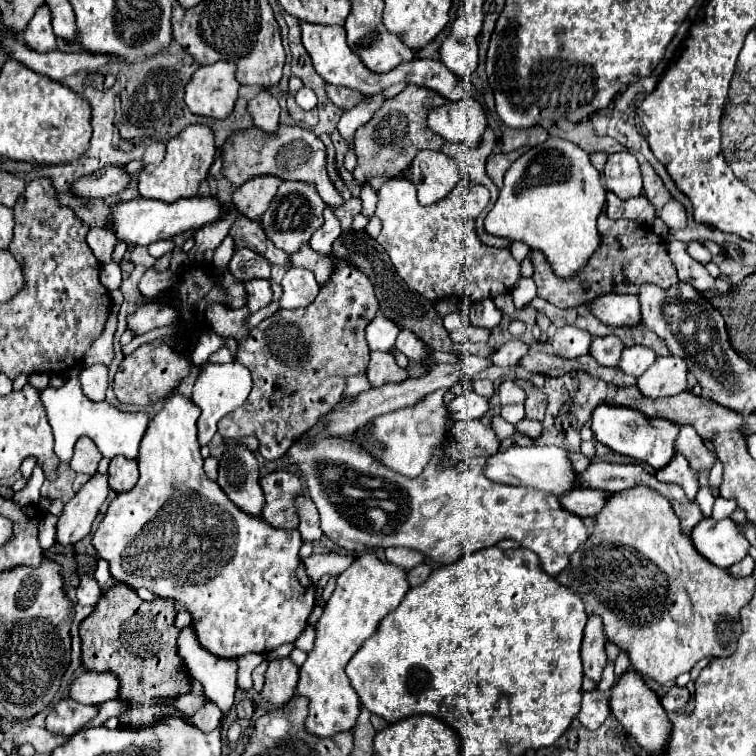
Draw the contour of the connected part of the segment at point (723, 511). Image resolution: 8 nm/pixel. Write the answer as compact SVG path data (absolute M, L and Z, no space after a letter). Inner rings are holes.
M717 497L715 499L715 505L713 505L713 513L711 513L711 519L725 519L729 517L735 509L737 509L737 503L733 499L723 499L723 497Z

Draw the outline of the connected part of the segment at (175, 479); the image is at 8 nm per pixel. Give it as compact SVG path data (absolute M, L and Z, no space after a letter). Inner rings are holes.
M177 389L171 391L165 399L163 399L163 407L161 411L149 421L149 427L141 439L141 447L139 447L139 457L137 457L137 463L139 463L139 481L137 485L127 491L127 493L119 493L107 513L105 513L105 519L101 521L99 529L95 531L93 535L93 545L95 549L99 551L99 555L103 559L109 561L109 571L111 575L119 581L119 583L125 583L129 585L131 589L139 589L139 587L147 587L155 597L163 597L163 599L173 599L175 603L179 605L185 605L185 611L191 613L191 627L195 629L197 633L197 639L201 643L203 649L207 649L211 655L215 657L221 657L221 659L237 659L241 655L247 655L247 653L269 653L285 643L293 643L295 639L299 639L299 635L305 631L307 627L307 619L311 615L311 609L313 609L313 603L305 599L305 593L315 593L315 585L313 581L309 579L307 571L305 571L305 565L303 565L303 559L299 557L299 549L301 549L301 535L297 529L277 529L277 527L271 527L269 523L265 523L259 515L247 515L243 513L241 509L237 509L235 505L231 505L229 497L219 489L219 485L215 481L209 481L205 477L205 471L203 471L203 457L199 453L199 443L197 443L197 419L199 419L199 409L193 405L193 401L185 395L181 395Z

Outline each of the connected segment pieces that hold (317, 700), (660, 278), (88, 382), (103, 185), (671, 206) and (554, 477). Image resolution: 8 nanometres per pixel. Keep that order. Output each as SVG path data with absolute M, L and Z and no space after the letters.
M371 553L355 557L355 561L337 575L337 587L317 621L315 647L299 669L297 691L311 701L305 721L307 731L319 737L333 737L339 731L353 729L359 715L359 695L345 675L345 665L361 643L375 633L379 621L405 599L409 589L411 585L405 569L383 563Z
M601 213L597 219L597 229L601 235L601 245L593 253L593 257L589 257L585 269L579 269L575 277L567 279L557 277L541 251L529 253L533 261L533 279L537 285L537 297L561 309L567 309L591 303L595 297L607 293L635 293L641 283L655 283L663 289L669 289L671 285L679 283L675 267L665 249L665 241L659 235L655 235L647 225L629 219L613 221L605 213Z
M91 365L91 367L79 367L79 383L83 393L91 401L103 401L105 391L109 387L109 375L105 365Z
M111 165L107 169L99 169L93 175L81 177L73 185L73 193L79 197L109 197L117 195L131 183L131 175L125 165Z
M671 199L659 213L659 217L665 221L665 225L671 229L671 231L681 231L687 227L687 213L685 213L685 207Z
M513 445L505 453L491 455L487 461L485 473L495 483L515 485L515 487L533 487L537 491L551 493L555 497L563 497L565 493L579 487L579 473L573 469L567 451L561 447L517 447Z

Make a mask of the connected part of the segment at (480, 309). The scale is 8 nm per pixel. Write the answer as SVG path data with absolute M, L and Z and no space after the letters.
M483 299L481 303L477 303L477 307L473 311L469 311L469 323L475 327L497 327L501 321L501 311L495 307L495 303L491 299Z

